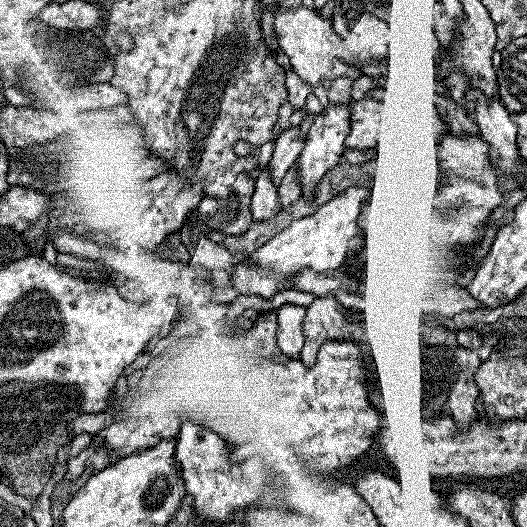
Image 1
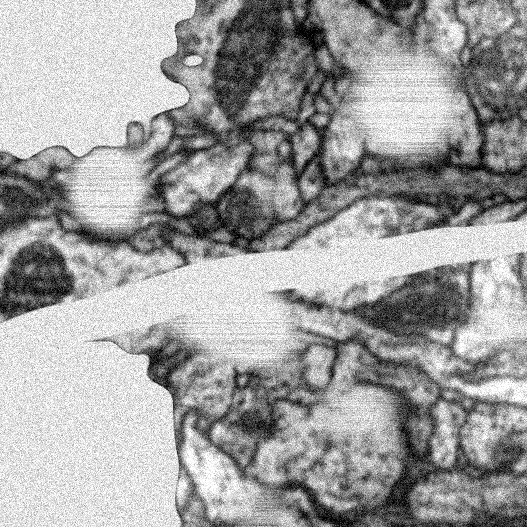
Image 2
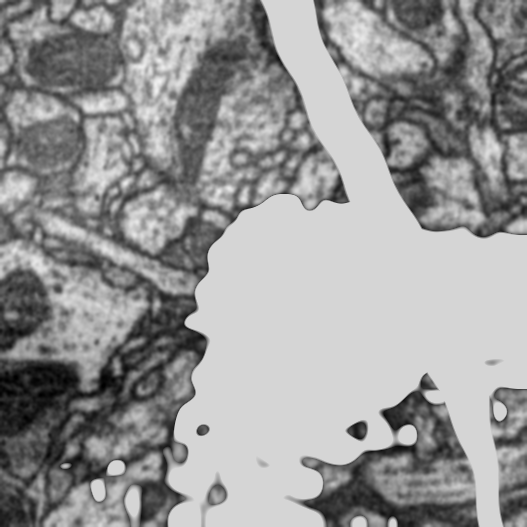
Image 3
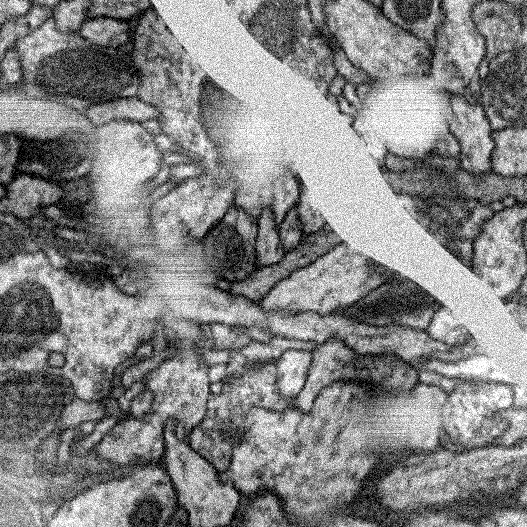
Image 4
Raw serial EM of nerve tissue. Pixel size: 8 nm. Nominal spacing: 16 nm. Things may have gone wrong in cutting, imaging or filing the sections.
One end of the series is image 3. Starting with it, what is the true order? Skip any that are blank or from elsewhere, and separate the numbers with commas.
3, 1, 4, 2

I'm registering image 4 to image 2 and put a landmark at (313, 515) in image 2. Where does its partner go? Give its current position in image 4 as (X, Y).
(283, 518)

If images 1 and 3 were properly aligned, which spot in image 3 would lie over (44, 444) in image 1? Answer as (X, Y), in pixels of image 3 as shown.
(36, 424)

